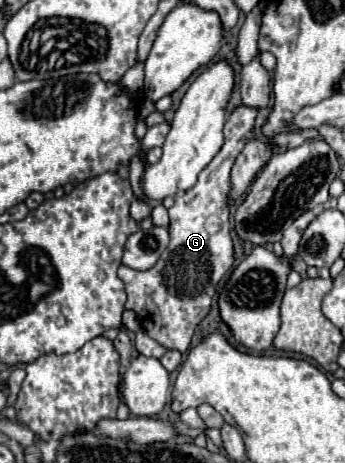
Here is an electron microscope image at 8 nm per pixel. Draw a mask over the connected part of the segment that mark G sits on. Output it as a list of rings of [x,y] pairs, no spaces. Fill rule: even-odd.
[[[240,105],[236,107],[224,125],[224,145],[216,157],[202,169],[198,183],[176,195],[176,203],[170,207],[170,247],[162,259],[148,271],[136,271],[120,265],[118,277],[130,293],[126,309],[136,311],[142,327],[152,339],[168,349],[186,353],[198,323],[206,317],[216,293],[216,285],[224,273],[232,267],[232,237],[228,221],[228,195],[230,195],[230,169],[240,155],[242,147],[254,139],[254,121],[258,109]]]

